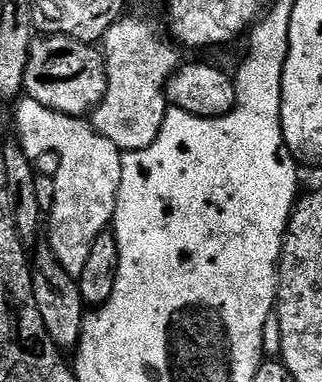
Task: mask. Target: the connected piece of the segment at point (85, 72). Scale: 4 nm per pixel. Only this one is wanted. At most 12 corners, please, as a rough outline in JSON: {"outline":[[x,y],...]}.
{"outline":[[36,37],[26,97],[71,117],[98,109],[106,59],[92,43]]}

